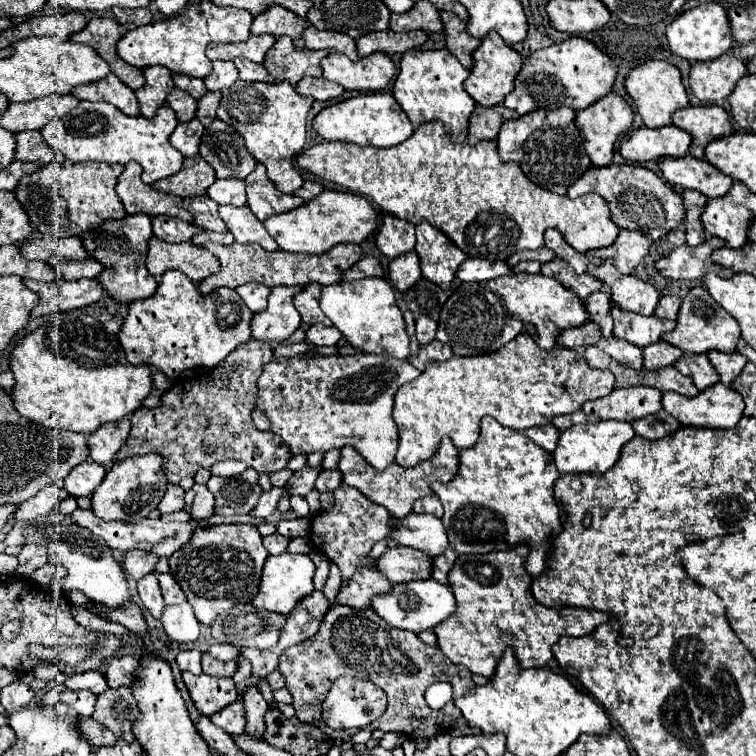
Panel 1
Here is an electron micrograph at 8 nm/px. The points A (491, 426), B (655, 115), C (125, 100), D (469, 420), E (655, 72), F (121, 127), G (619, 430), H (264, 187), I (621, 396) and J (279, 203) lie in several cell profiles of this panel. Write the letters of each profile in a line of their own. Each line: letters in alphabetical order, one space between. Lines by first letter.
A
B E
C
D
F
G
H J
I

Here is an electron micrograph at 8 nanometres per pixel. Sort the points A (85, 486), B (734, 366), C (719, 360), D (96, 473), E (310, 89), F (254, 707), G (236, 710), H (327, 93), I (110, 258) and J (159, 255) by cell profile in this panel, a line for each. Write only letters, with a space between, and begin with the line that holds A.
A D
B C
E H
F
G
I
J

